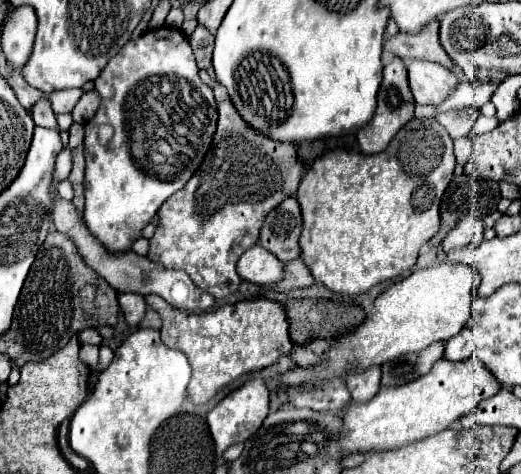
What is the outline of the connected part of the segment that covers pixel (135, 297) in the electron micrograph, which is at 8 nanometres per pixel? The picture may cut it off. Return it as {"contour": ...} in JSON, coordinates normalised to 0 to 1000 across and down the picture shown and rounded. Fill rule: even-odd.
{"contour":[[[230,620],[226,641],[250,688],[261,688],[280,662],[280,633],[269,620]]]}

